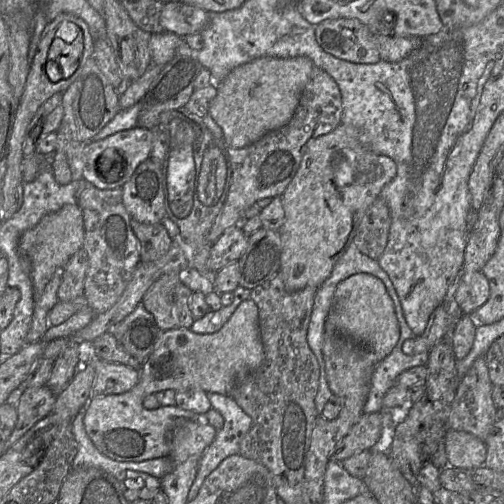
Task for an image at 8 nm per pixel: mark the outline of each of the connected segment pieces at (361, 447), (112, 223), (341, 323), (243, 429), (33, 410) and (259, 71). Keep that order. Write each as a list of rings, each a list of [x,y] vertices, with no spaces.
[[[380,412],[363,413],[358,422],[331,450],[329,460],[341,463],[357,453],[370,450],[379,440],[381,431]]]
[[[88,183],[78,197],[77,204],[82,210],[94,210],[99,217],[97,226],[86,232],[82,245],[89,257],[84,296],[95,315],[105,313],[118,301],[140,262],[139,242],[131,226],[132,217],[123,204],[122,193],[121,188],[100,189]]]
[[[357,273],[338,283],[325,320],[327,333],[339,333],[359,341],[374,352],[379,362],[383,360],[400,336],[394,304],[383,282],[373,275]]]
[[[212,392],[208,393],[208,398],[211,408],[224,418],[224,424],[200,459],[195,479],[188,492],[188,501],[195,499],[206,477],[224,459],[239,454],[240,442],[252,424],[251,417],[230,396]]]
[[[47,386],[40,387],[23,387],[15,390],[6,403],[14,404],[17,409],[17,422],[15,428],[5,443],[5,450],[9,449],[17,442],[32,426],[51,413],[56,402],[57,396]]]
[[[261,57],[234,68],[217,85],[217,95],[208,113],[221,127],[228,147],[239,149],[259,140],[289,122],[301,93],[310,79],[314,64],[308,57]]]

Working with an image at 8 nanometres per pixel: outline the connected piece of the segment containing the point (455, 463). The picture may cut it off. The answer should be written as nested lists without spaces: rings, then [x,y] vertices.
[[[449,429],[443,441],[448,465],[452,468],[474,469],[484,465],[486,446],[474,435]]]

